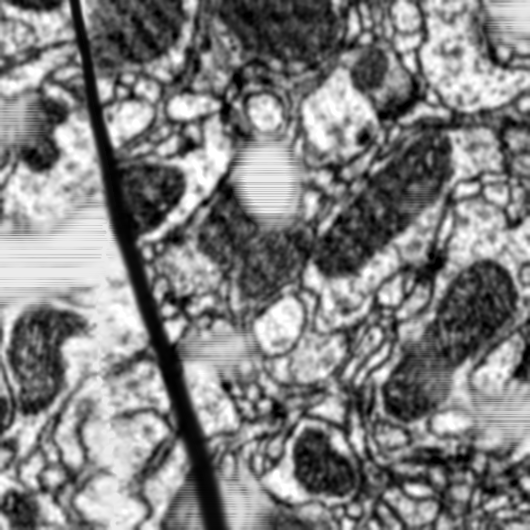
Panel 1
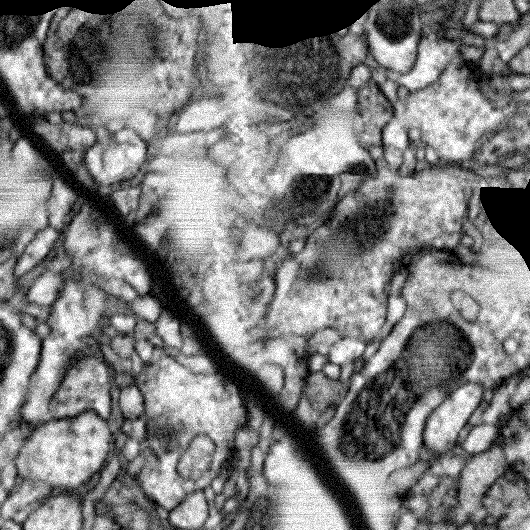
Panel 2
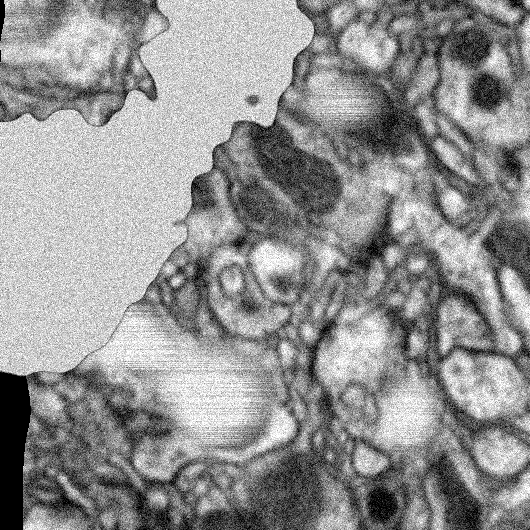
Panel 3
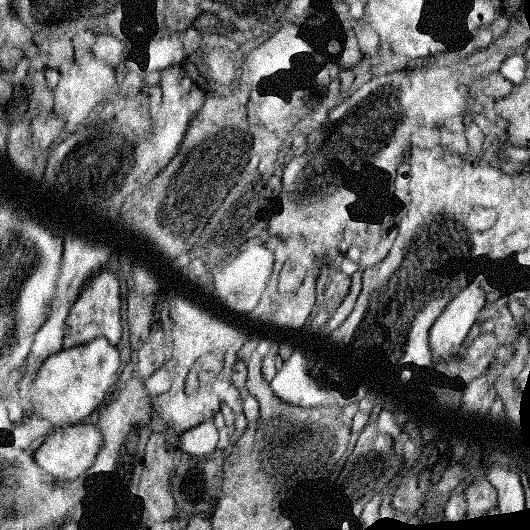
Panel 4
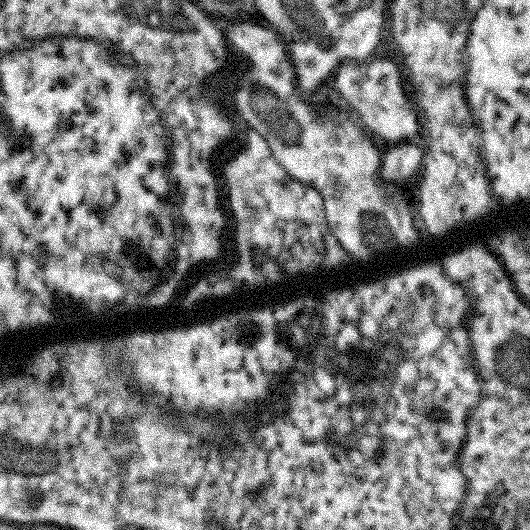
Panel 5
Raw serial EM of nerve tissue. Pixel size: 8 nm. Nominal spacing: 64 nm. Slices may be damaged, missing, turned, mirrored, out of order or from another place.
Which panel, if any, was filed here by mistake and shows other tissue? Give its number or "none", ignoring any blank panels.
5

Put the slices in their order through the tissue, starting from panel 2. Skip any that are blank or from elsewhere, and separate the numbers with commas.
2, 3, 4, 1

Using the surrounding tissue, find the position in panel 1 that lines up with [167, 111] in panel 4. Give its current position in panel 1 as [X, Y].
[208, 153]

